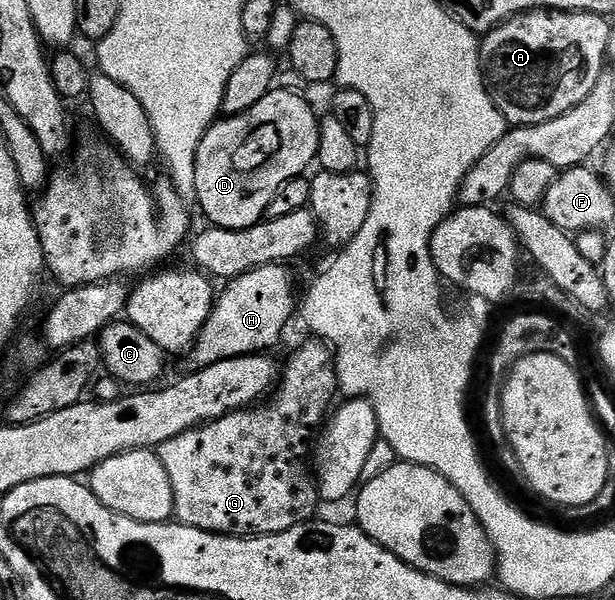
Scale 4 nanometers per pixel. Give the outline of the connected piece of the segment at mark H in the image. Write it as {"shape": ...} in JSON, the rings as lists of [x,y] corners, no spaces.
{"shape":[[[268,264],[236,276],[222,287],[225,288],[222,292],[220,289],[219,295],[213,301],[211,314],[187,356],[194,369],[273,350],[269,348],[280,342],[293,311],[296,308],[298,311],[299,308],[297,288],[293,285],[293,276],[287,269],[285,264]]]}

